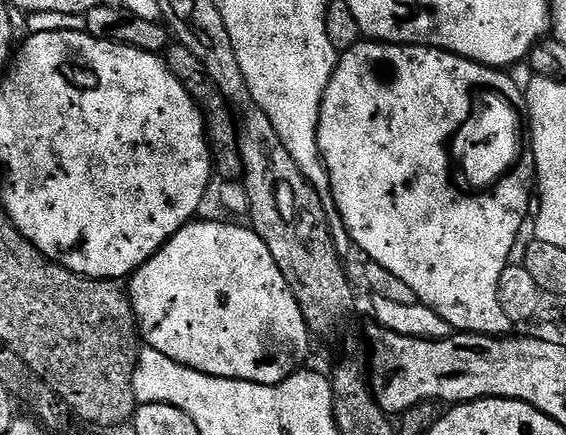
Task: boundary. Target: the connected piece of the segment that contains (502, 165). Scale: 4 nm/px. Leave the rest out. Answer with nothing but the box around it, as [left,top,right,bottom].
[318,42,535,337]

